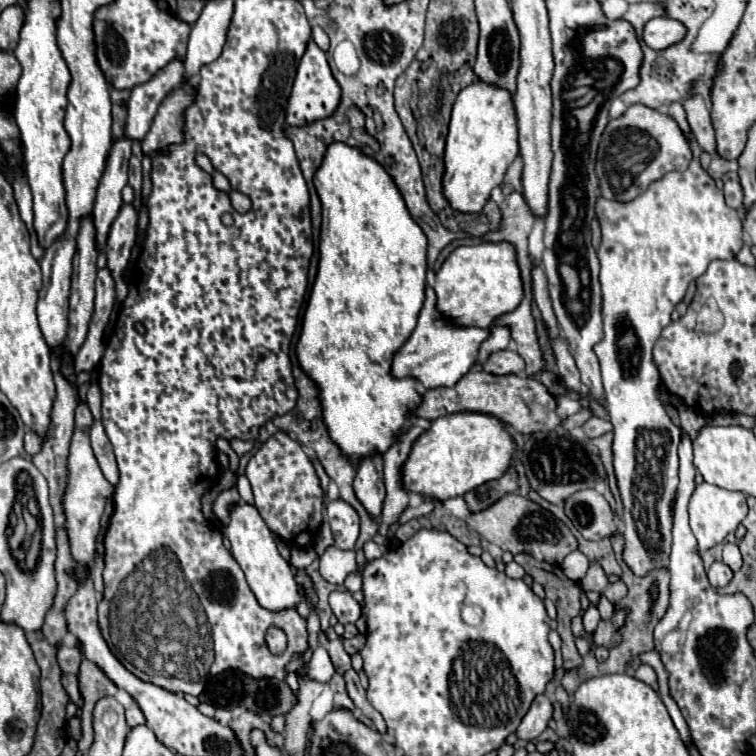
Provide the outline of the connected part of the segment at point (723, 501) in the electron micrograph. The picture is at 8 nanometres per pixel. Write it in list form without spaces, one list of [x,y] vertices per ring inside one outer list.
[[[710,483],[696,485],[688,503],[688,515],[690,515],[690,529],[698,541],[698,553],[704,555],[708,549],[726,541],[726,537],[734,533],[736,527],[742,523],[746,513],[748,513],[748,505],[746,505],[744,493],[728,491]]]

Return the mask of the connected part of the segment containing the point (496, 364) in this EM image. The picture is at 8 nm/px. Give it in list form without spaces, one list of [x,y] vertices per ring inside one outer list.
[[[504,349],[490,355],[490,359],[484,365],[484,371],[494,375],[510,375],[510,373],[520,375],[524,373],[524,359],[516,351]]]

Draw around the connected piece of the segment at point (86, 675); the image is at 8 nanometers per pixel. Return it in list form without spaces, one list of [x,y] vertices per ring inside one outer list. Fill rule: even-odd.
[[[88,659],[82,661],[78,679],[80,679],[80,693],[84,697],[84,705],[82,705],[82,739],[86,743],[82,743],[82,745],[90,747],[92,741],[94,741],[94,729],[92,729],[94,705],[102,697],[116,695],[118,687],[104,675],[104,671],[96,663],[92,663]]]

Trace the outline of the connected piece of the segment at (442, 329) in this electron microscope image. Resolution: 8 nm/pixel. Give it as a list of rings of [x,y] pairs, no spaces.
[[[426,287],[426,301],[418,315],[418,325],[412,331],[404,347],[394,355],[392,375],[394,377],[416,377],[426,389],[450,387],[456,385],[474,365],[478,357],[480,343],[490,335],[490,329],[480,327],[460,327],[446,319],[436,309],[436,293],[432,287]]]

